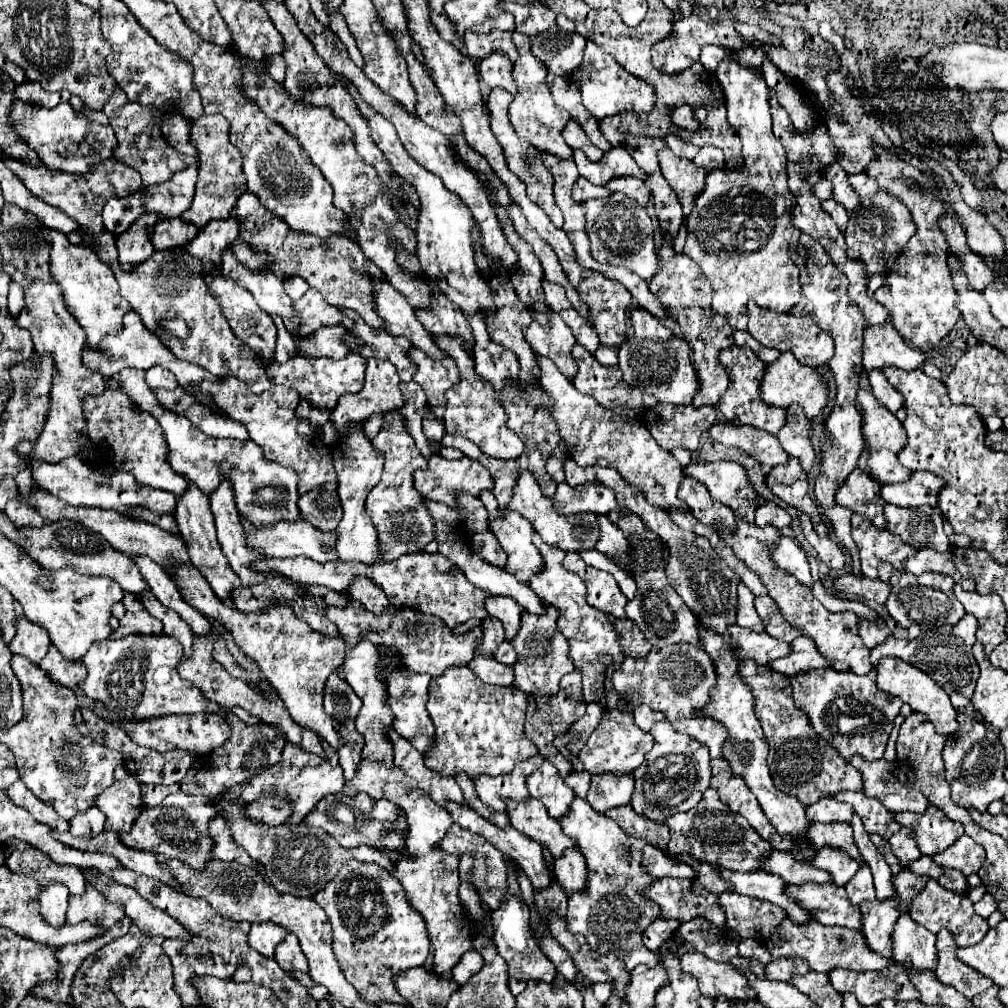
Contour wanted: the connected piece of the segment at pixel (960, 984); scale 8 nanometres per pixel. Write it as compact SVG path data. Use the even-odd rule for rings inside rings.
M945 928L939 930L939 934L937 934L937 950L939 950L939 964L937 964L935 974L943 984L953 986L967 998L973 998L975 994L993 986L991 978L979 974L977 970L971 970L971 966L957 960L955 938Z

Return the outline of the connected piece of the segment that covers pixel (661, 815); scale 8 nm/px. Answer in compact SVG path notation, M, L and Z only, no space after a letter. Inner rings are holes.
M667 720L655 722L651 734L655 734L655 746L647 752L645 762L633 772L635 794L631 798L631 806L645 818L665 822L669 814L691 810L709 788L709 748L687 734L679 734Z

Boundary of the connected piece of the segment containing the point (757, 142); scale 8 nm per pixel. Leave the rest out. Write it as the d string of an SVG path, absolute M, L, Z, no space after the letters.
M723 60L715 72L727 104L727 122L737 130L741 144L743 144L743 158L745 166L737 170L713 170L707 174L707 190L699 194L699 202L687 218L687 254L705 258L709 256L709 244L713 262L705 268L707 278L713 284L713 310L727 318L733 330L747 330L747 302L755 300L759 306L775 310L775 312L789 312L801 298L799 290L799 268L795 264L795 250L799 244L799 230L793 226L791 210L797 202L795 194L787 186L787 156L783 144L771 132L771 112L769 112L769 88L763 80L763 74L753 74L751 70L739 66L735 60Z

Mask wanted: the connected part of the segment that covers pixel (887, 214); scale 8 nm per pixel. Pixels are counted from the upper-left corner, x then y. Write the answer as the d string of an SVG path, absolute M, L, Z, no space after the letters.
M864 173L848 174L849 183L860 195L859 206L851 212L851 218L847 222L847 256L853 260L863 260L869 268L869 276L875 272L885 272L893 264L893 260L899 256L905 242L915 234L913 218L903 206L903 202L897 196L889 196L889 192L879 189L876 181Z

